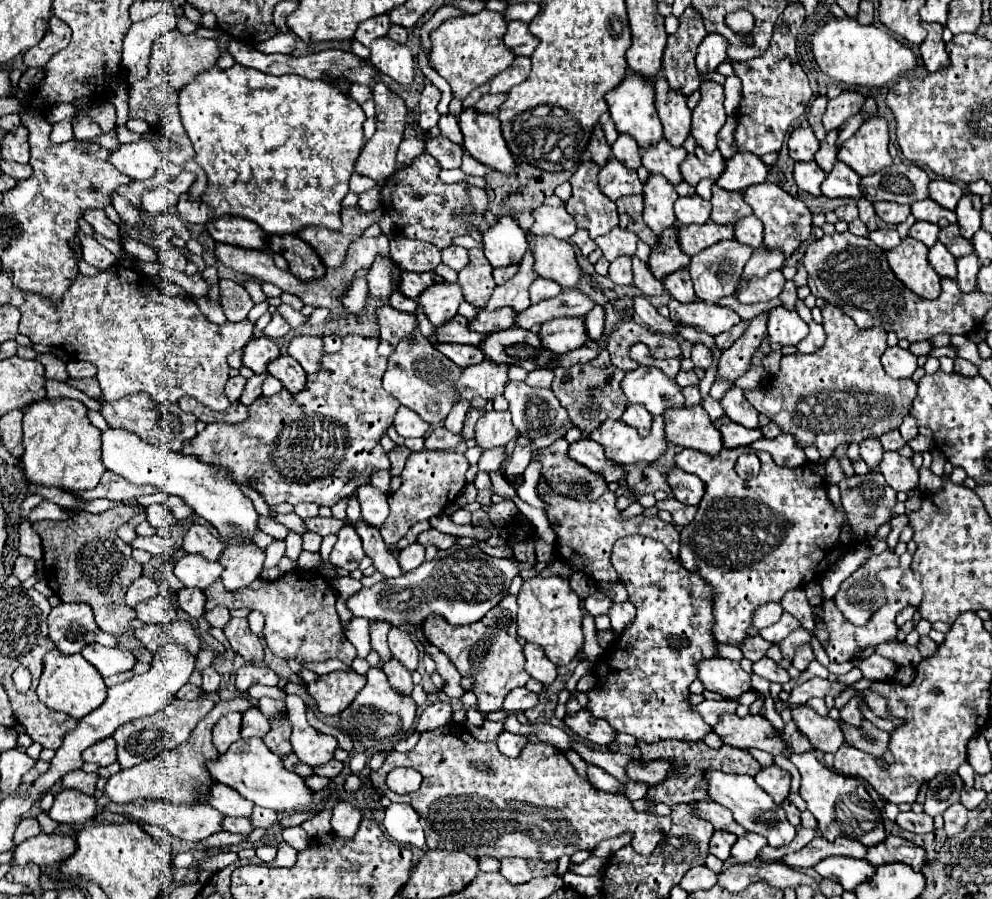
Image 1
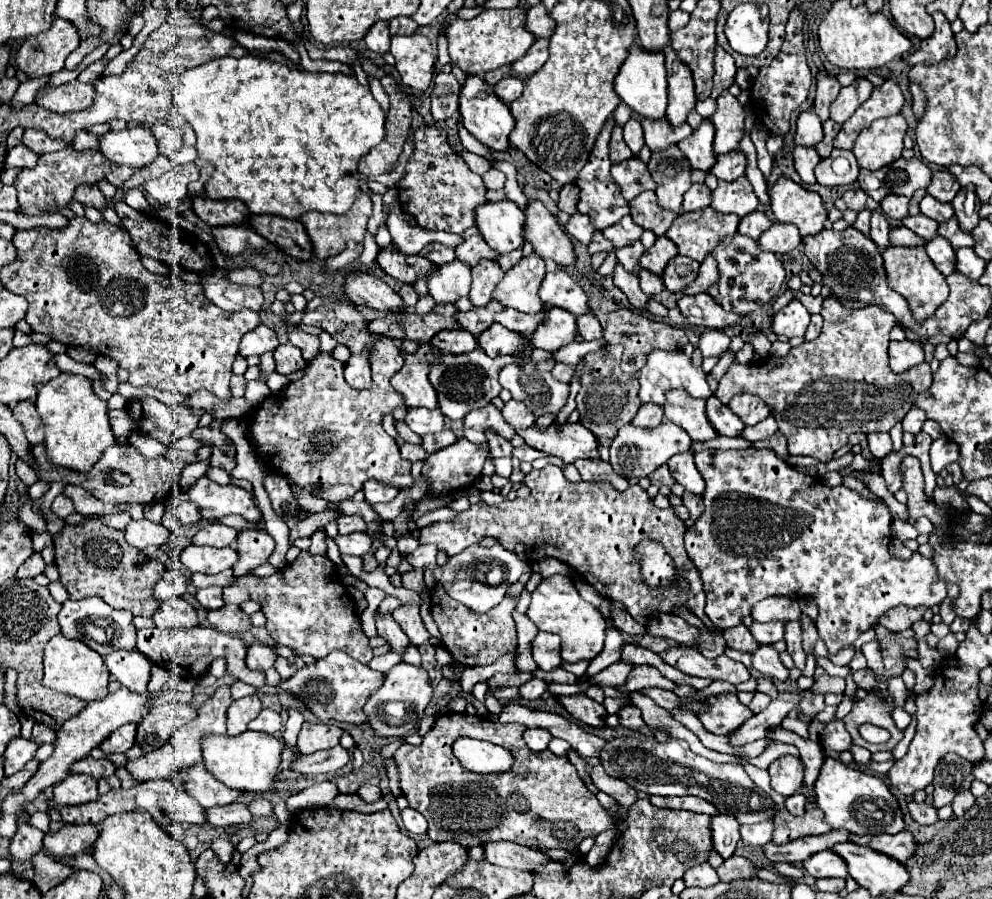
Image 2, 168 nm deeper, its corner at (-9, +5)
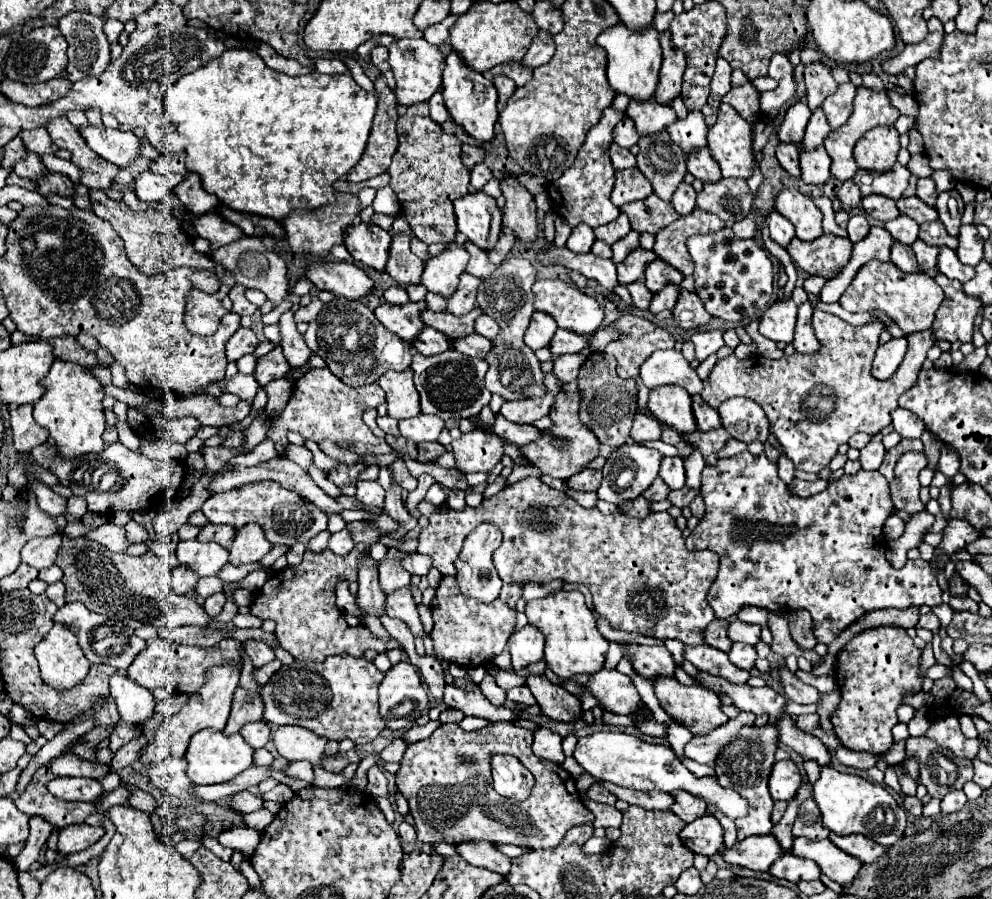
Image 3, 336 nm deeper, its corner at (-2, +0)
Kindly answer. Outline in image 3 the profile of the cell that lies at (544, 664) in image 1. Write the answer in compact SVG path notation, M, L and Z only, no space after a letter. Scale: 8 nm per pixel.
M526 624L510 634L508 650L512 654L514 670L522 670L524 666L544 658L544 634L532 624Z

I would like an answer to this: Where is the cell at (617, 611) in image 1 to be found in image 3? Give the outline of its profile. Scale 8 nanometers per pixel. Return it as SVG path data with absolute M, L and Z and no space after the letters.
M706 644L696 646L696 648L686 646L684 656L698 670L716 670L718 676L724 676L726 680L732 680L734 684L744 684L750 678L750 672L740 670L740 668L732 668L732 664L728 664L726 652L720 652L718 648L708 648Z

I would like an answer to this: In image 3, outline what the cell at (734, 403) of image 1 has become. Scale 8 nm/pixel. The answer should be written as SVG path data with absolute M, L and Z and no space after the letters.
M730 398L718 408L718 414L720 414L724 430L732 438L742 440L746 444L750 444L756 438L760 442L766 442L770 434L768 418L754 400Z

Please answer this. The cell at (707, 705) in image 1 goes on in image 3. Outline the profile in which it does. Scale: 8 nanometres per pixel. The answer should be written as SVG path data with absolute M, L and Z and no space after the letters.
M602 668L586 684L574 682L574 680L562 680L562 686L582 700L584 692L590 692L602 710L608 710L612 714L632 714L640 702L640 694L630 680L630 676L620 674L618 670L606 670Z

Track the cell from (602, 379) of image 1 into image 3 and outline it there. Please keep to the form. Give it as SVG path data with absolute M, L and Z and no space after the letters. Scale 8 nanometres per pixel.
M594 352L588 356L584 368L580 368L578 388L584 392L584 400L580 404L580 420L592 428L602 444L618 448L630 442L630 428L636 416L636 382L622 380L616 374L616 358L604 352Z

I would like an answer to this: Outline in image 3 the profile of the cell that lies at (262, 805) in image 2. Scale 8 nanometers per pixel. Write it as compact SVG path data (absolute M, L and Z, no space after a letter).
M242 790L242 792L236 792L234 796L232 796L232 802L230 802L230 808L232 810L236 810L236 812L256 812L256 810L260 810L262 808L262 800L258 798L258 796L254 796L254 794L250 794L248 790Z

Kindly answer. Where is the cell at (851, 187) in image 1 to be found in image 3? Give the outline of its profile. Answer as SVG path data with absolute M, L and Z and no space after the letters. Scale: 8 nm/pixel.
M798 144L800 150L800 168L802 168L802 180L806 184L824 184L830 176L830 156L826 154L824 146L818 146L814 150L804 150L802 144Z

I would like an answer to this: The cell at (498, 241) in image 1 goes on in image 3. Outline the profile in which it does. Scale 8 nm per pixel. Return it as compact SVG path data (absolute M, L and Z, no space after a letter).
M470 192L452 204L458 232L484 250L494 248L502 230L502 212L496 208L496 200L484 192Z

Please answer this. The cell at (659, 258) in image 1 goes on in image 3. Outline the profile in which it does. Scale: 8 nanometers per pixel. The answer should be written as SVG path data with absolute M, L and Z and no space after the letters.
M636 248L632 250L624 262L616 264L618 268L618 284L630 284L644 278L644 268L648 262L656 260L656 254L652 250Z

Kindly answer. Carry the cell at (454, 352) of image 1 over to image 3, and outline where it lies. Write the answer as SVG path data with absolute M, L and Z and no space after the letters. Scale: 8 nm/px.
M424 328L414 340L412 340L412 346L428 356L428 354L440 354L444 350L450 348L450 340L442 334L442 332L436 332L434 328Z

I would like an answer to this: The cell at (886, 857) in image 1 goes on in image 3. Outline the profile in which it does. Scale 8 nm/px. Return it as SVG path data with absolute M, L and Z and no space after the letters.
M832 832L828 838L830 838L830 842L832 842L834 846L838 846L842 852L846 852L846 854L858 858L860 862L872 862L872 860L880 858L880 856L886 852L884 846L880 846L880 844L876 844L874 840L870 840L870 838L866 838L866 836L860 836L860 834L838 836L838 834Z

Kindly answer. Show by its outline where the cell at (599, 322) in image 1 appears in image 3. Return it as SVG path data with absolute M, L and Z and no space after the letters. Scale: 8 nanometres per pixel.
M558 328L548 348L554 356L562 356L562 354L576 354L584 350L586 344L588 344L586 336L576 336L574 332L564 332L564 328Z

